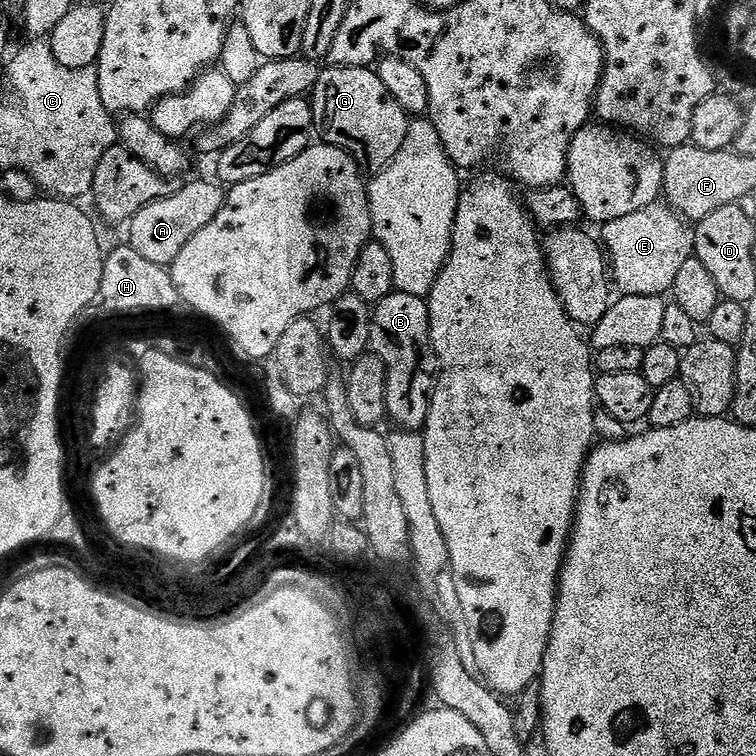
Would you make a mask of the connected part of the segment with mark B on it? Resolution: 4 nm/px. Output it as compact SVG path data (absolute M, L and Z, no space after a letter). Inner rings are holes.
M393 290L371 309L372 339L370 348L386 366L387 419L404 430L423 429L430 414L432 395L436 393L436 382L440 375L440 361L432 349L430 338L430 314L428 302L423 296Z

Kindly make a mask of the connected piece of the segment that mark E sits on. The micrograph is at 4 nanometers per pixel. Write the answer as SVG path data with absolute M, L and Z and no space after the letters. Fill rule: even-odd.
M664 202L650 204L637 213L619 217L617 221L603 225L602 232L610 257L611 279L625 296L647 298L671 293L674 278L678 278L682 266L693 259L696 251L696 233L689 221Z

